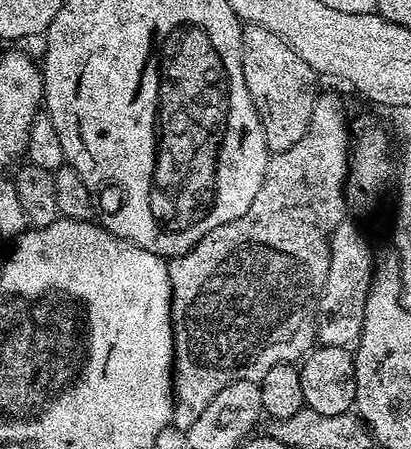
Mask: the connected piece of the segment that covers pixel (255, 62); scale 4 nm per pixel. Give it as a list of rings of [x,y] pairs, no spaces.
[[[245,23],[241,28],[241,64],[243,81],[251,93],[251,101],[261,118],[263,137],[270,152],[286,151],[307,133],[311,121],[311,111],[319,94],[317,72],[283,41],[275,37],[268,29],[259,29],[259,25]]]

